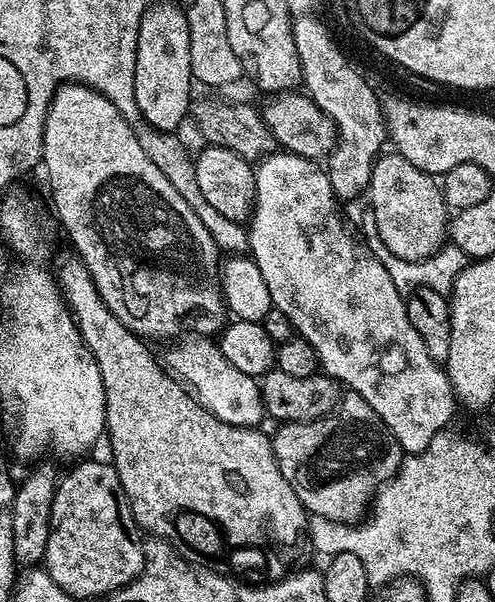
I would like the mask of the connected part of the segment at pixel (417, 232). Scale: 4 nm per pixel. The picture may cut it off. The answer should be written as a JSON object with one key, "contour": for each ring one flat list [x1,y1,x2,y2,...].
{"contour":[[396,151,386,152,377,158,371,171,367,198,368,208,375,215,375,227,379,227,379,239,399,259,404,261,423,261,433,256,447,241,447,226,451,210,445,204,438,178,431,173,424,173,415,163,403,159]]}

